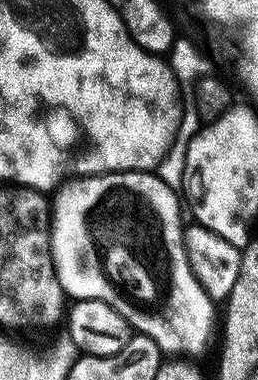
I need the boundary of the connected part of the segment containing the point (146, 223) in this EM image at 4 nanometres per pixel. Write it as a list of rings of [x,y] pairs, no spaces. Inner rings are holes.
[[[150,170],[70,179],[53,194],[51,255],[55,275],[68,299],[101,300],[109,304],[109,308],[117,308],[132,331],[149,336],[164,355],[195,360],[198,354],[206,352],[211,342],[211,329],[217,326],[217,306],[187,259],[187,245],[183,239],[185,221],[179,211],[179,202],[181,206],[180,195],[162,182],[158,173]]]

